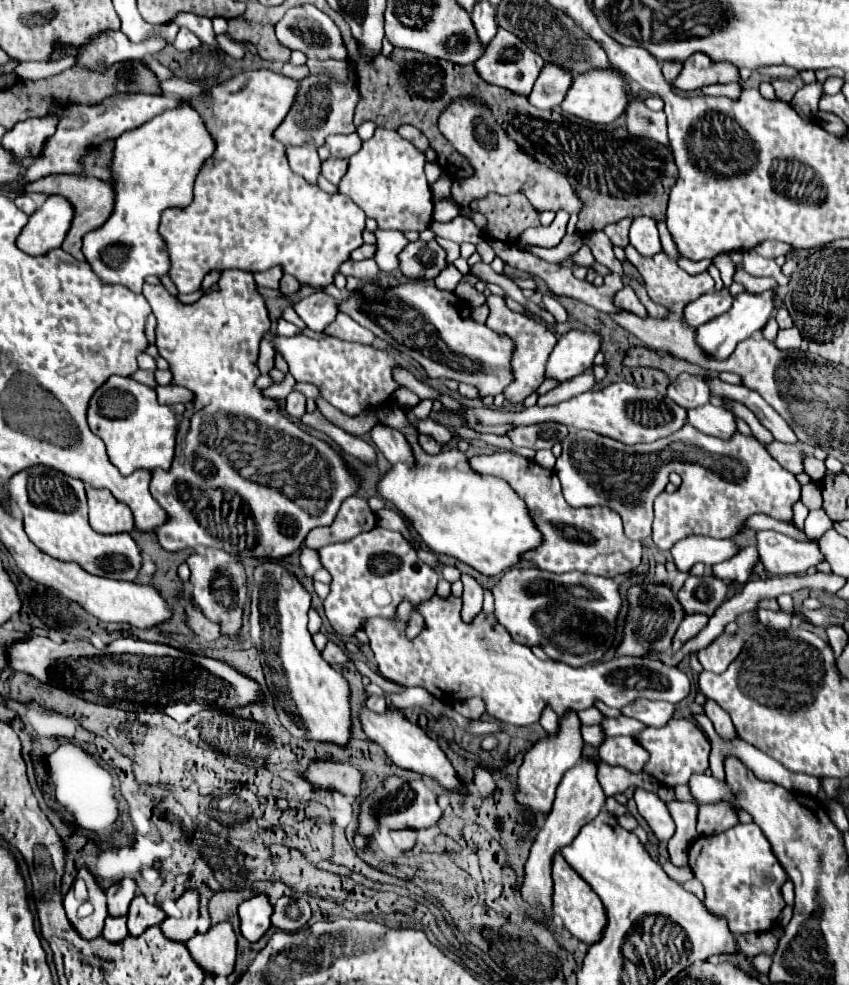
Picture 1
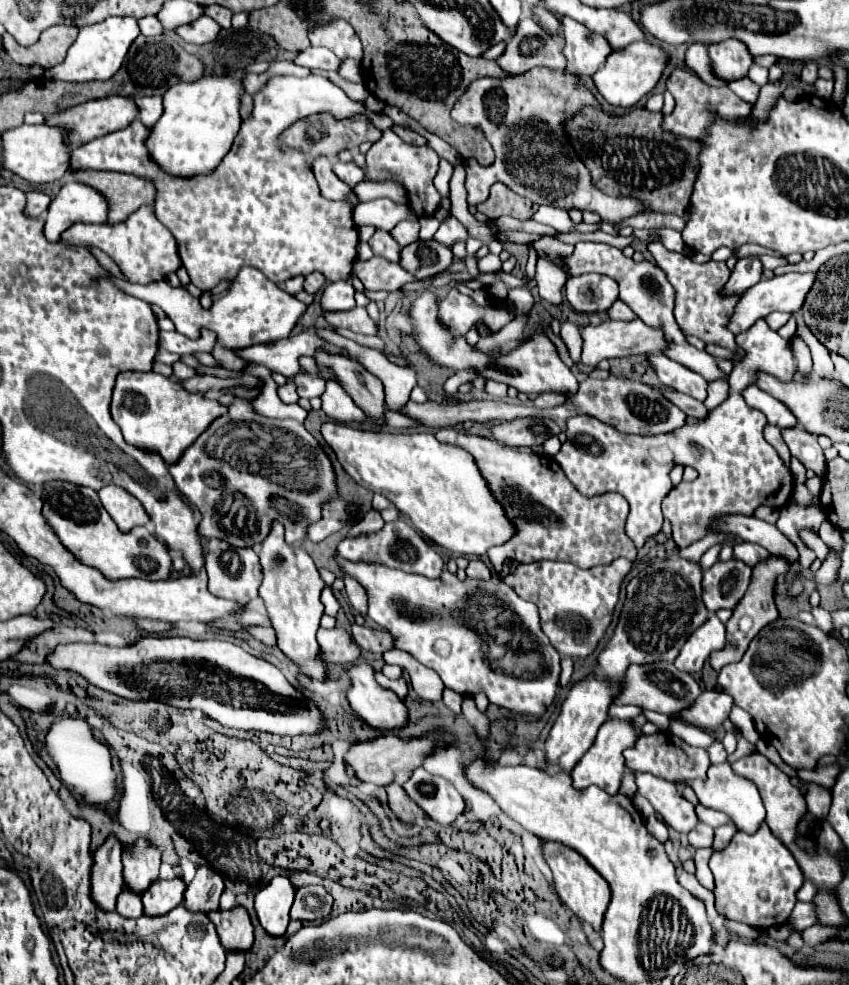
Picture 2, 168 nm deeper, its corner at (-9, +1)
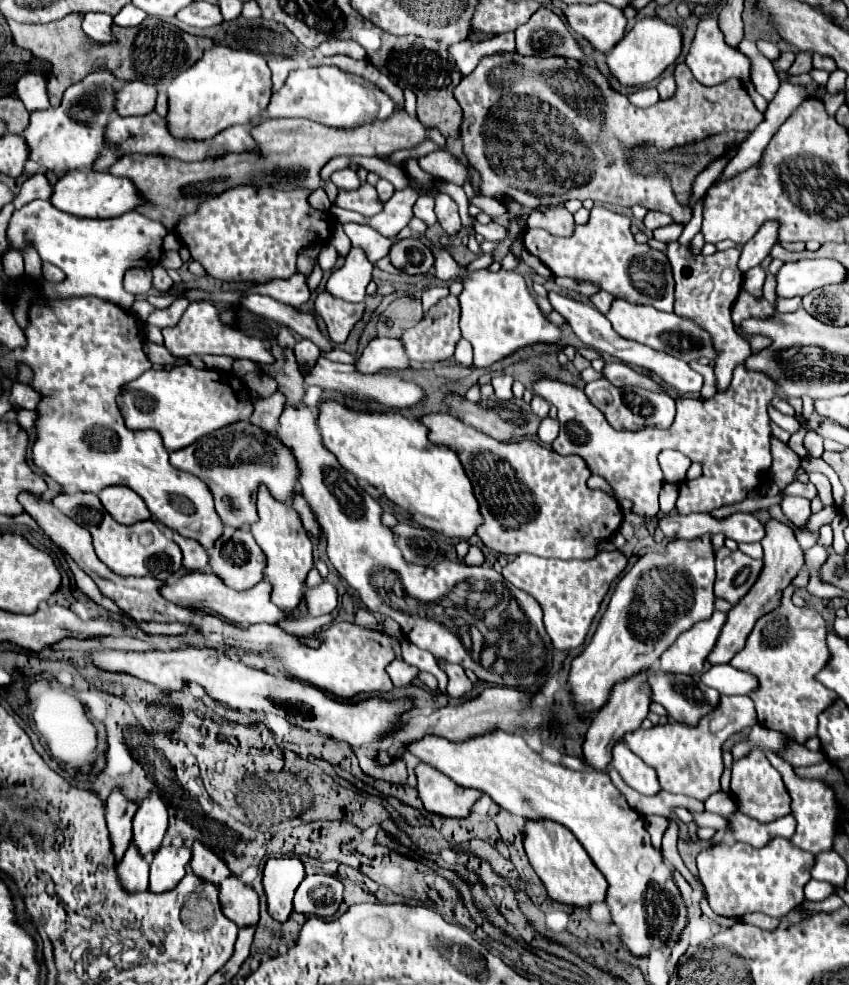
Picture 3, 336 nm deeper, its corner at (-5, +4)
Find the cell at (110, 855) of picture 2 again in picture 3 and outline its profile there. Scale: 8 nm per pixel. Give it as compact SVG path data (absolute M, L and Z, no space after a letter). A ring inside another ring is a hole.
M115 787L107 799L107 825L111 831L113 851L117 861L123 857L123 851L127 851L133 831L131 821L139 809L139 803L135 799L129 799L121 793L119 787Z

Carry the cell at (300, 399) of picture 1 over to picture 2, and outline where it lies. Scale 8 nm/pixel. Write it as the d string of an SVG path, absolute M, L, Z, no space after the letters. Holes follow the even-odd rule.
M301 358L301 366L307 370L307 374L299 374L293 378L293 382L297 384L297 394L301 398L315 398L321 396L325 392L325 382L323 378L317 376L317 364L313 358Z

